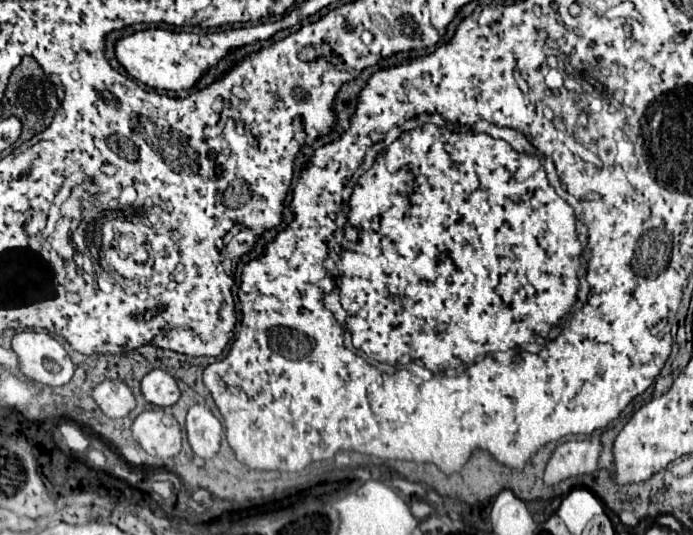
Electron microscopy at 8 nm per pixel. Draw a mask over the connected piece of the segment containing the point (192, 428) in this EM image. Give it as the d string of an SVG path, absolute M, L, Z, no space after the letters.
M195 404L187 414L187 438L193 452L201 458L213 458L221 446L223 426L205 404Z

